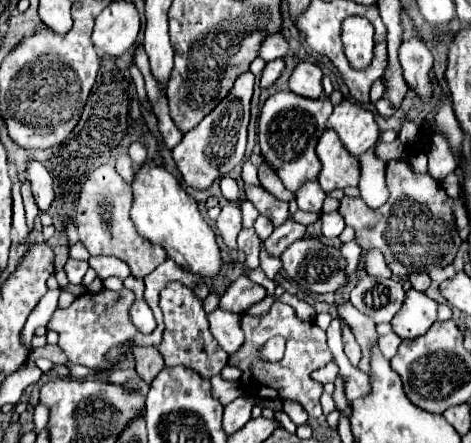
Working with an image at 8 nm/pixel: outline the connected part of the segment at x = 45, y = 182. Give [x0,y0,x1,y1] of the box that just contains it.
[27,161,55,211]

